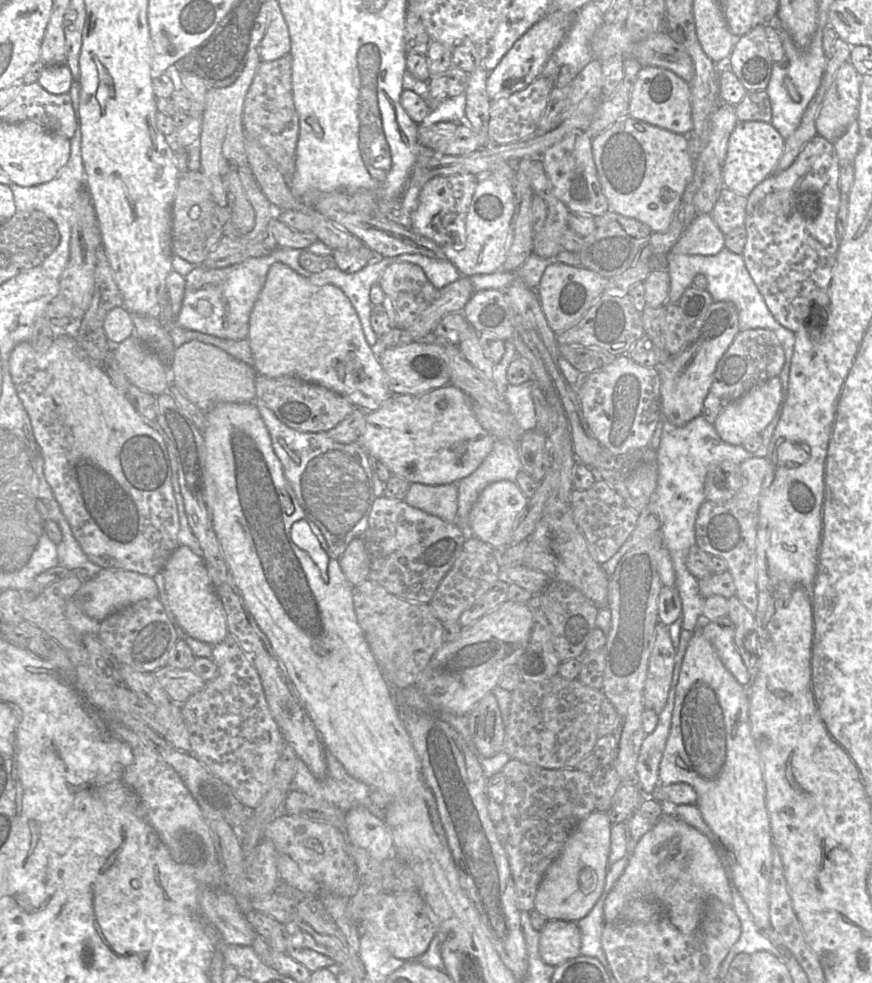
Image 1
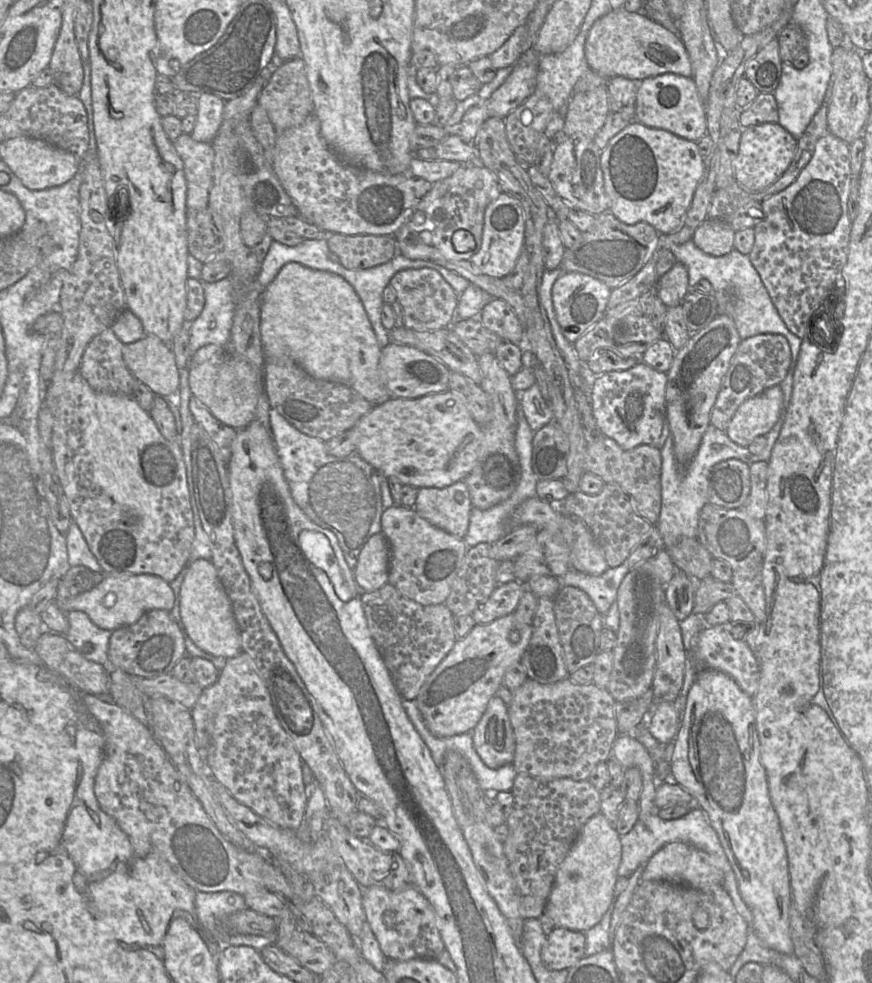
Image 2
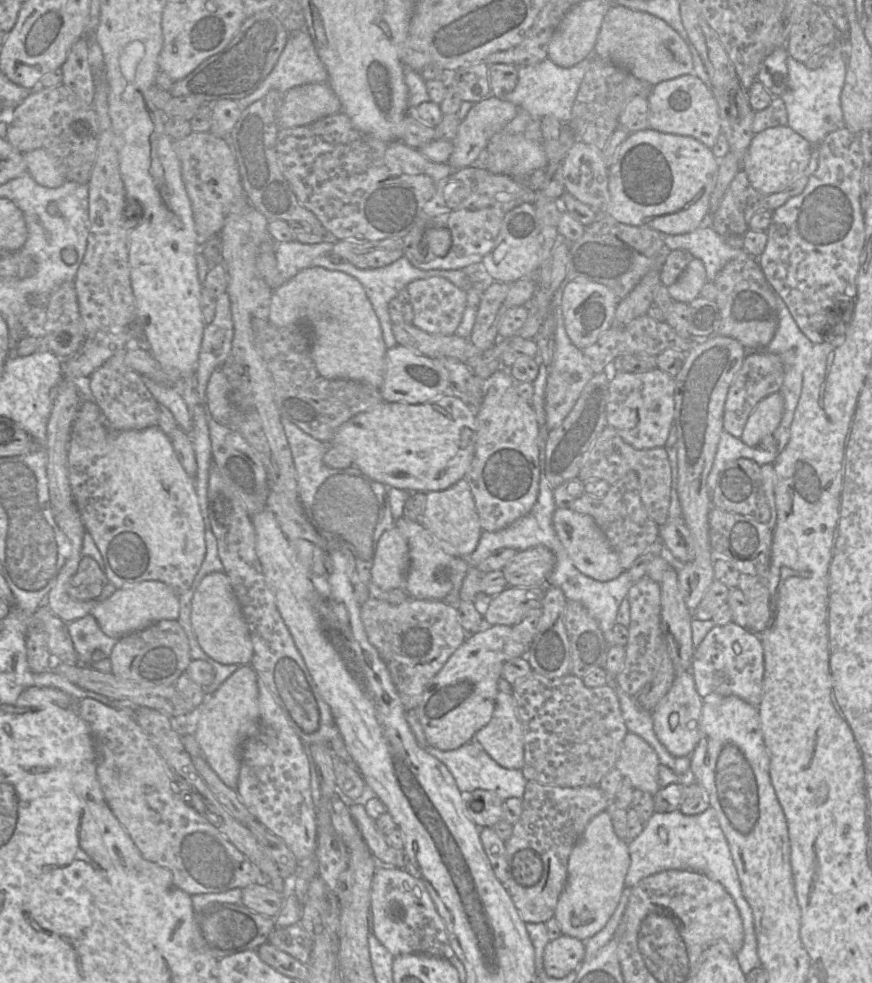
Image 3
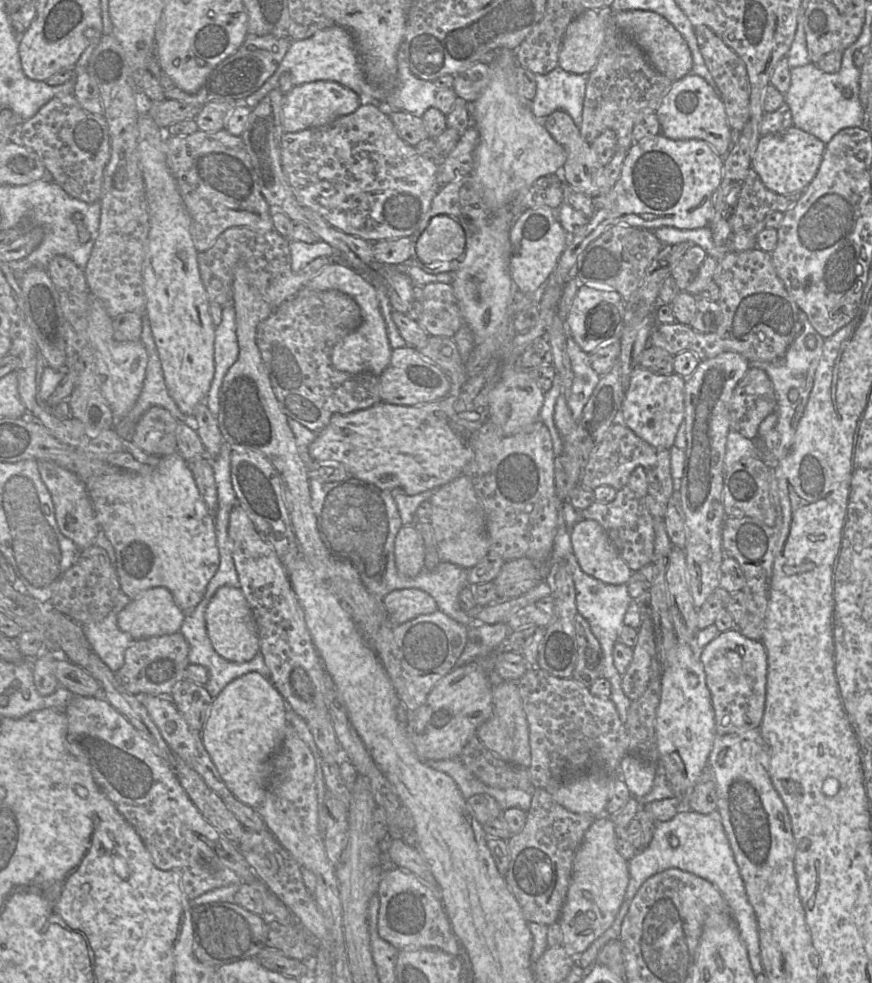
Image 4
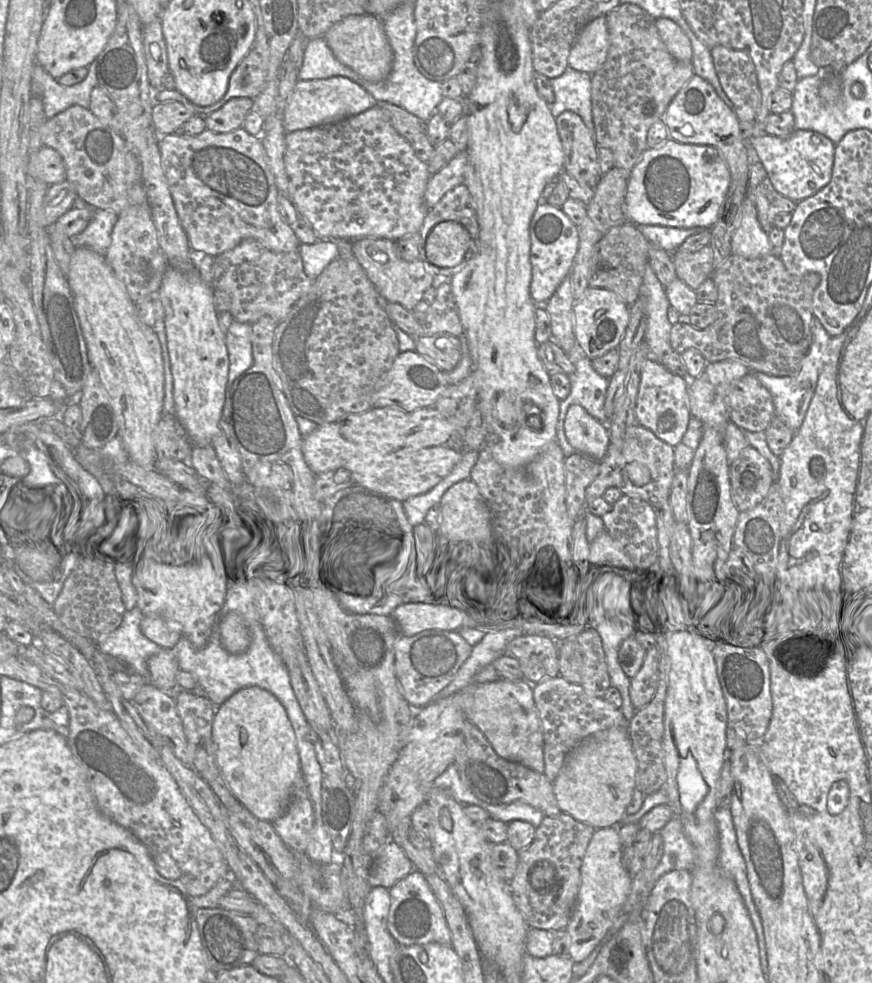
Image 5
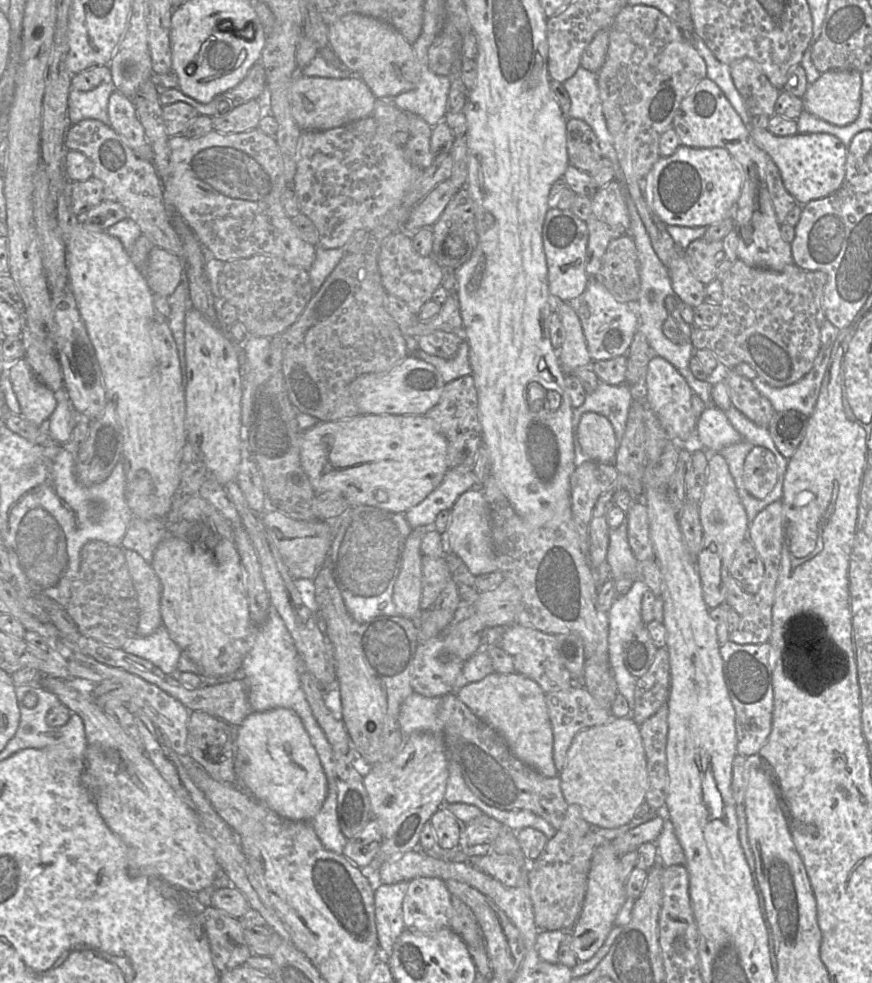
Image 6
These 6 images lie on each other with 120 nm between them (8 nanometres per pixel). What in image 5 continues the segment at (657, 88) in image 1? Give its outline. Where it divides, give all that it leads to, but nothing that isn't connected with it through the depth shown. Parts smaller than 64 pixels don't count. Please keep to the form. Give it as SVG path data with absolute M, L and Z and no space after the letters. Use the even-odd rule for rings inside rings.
M694 75L672 99L662 121L667 126L669 138L675 142L719 148L730 170L732 181L739 185L748 185L750 178L748 140L742 137L740 121L734 111L725 104L708 81Z

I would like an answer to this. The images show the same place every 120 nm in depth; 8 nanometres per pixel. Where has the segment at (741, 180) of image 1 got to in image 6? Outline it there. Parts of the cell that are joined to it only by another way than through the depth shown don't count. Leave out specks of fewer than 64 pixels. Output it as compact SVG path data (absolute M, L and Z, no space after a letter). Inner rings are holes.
M752 128L751 135L756 145L777 165L786 189L800 205L827 197L843 184L847 146L836 136L827 133L776 136L767 128Z

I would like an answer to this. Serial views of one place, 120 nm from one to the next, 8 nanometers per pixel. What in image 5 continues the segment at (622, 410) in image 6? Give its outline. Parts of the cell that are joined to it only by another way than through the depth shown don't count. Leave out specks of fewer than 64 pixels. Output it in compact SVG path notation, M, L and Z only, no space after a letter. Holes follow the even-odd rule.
M587 355L575 363L575 371L568 376L570 380L569 395L560 400L559 419L564 419L569 406L579 405L592 417L604 425L610 423L604 410L604 403L609 379L597 373L592 366L592 359Z

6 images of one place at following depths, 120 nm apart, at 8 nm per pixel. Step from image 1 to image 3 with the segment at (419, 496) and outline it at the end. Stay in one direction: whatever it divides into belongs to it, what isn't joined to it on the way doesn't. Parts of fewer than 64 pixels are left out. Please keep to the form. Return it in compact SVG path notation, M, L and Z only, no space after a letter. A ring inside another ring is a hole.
M466 479L459 480L445 490L427 492L421 522L446 553L460 558L470 556L478 545L482 529Z

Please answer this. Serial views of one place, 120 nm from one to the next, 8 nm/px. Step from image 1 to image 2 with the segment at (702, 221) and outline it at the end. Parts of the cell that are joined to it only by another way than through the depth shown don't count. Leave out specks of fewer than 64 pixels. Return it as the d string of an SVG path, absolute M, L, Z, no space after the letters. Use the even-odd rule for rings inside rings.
M708 217L695 230L691 240L704 253L720 257L734 250L735 232L729 223Z

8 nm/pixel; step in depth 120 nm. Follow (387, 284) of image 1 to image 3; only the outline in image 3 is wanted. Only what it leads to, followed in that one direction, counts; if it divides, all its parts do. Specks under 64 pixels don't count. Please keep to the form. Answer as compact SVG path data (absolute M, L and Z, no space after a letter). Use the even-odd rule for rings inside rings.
M430 277L412 281L406 286L413 307L412 325L431 334L453 335L467 307L466 292L442 277Z

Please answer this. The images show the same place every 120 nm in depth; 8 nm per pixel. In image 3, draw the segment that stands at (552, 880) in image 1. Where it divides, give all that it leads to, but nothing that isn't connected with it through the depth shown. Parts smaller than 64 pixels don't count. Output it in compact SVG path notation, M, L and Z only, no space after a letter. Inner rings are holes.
M605 810L593 817L574 845L568 859L567 880L554 917L562 934L586 942L604 928L619 902L630 864L627 843L615 833Z

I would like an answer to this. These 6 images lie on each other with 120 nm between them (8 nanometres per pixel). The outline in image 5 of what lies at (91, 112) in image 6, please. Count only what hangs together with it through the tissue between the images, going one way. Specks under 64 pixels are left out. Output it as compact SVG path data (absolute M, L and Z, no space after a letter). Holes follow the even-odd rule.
M96 60L87 68L88 75L82 82L63 86L40 65L35 65L32 74L32 95L41 98L48 119L73 105L89 109L91 92L98 86Z

